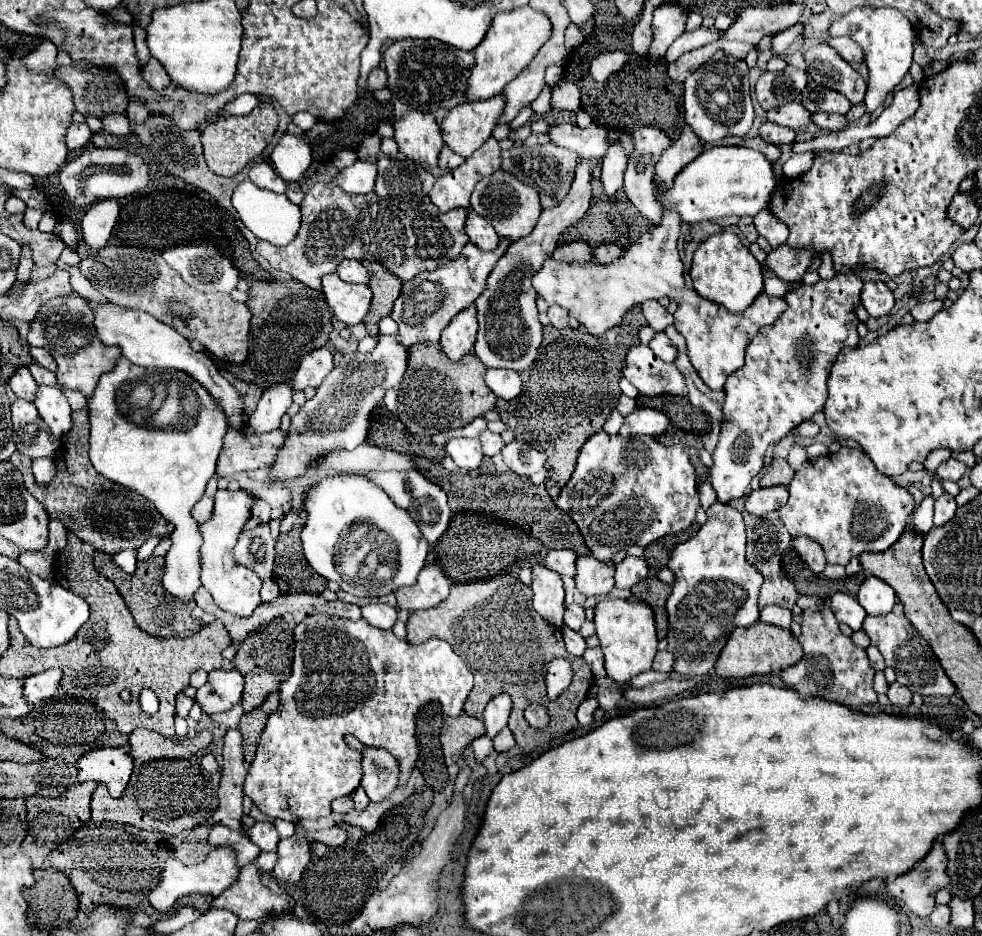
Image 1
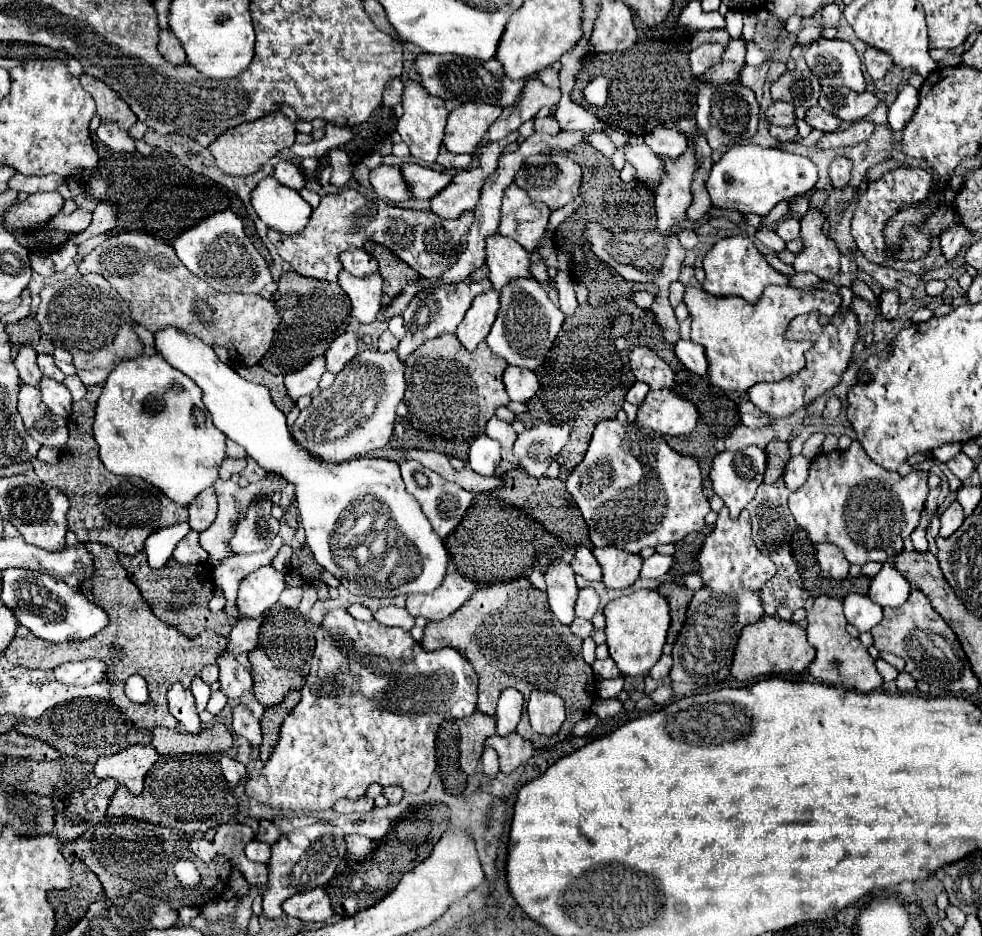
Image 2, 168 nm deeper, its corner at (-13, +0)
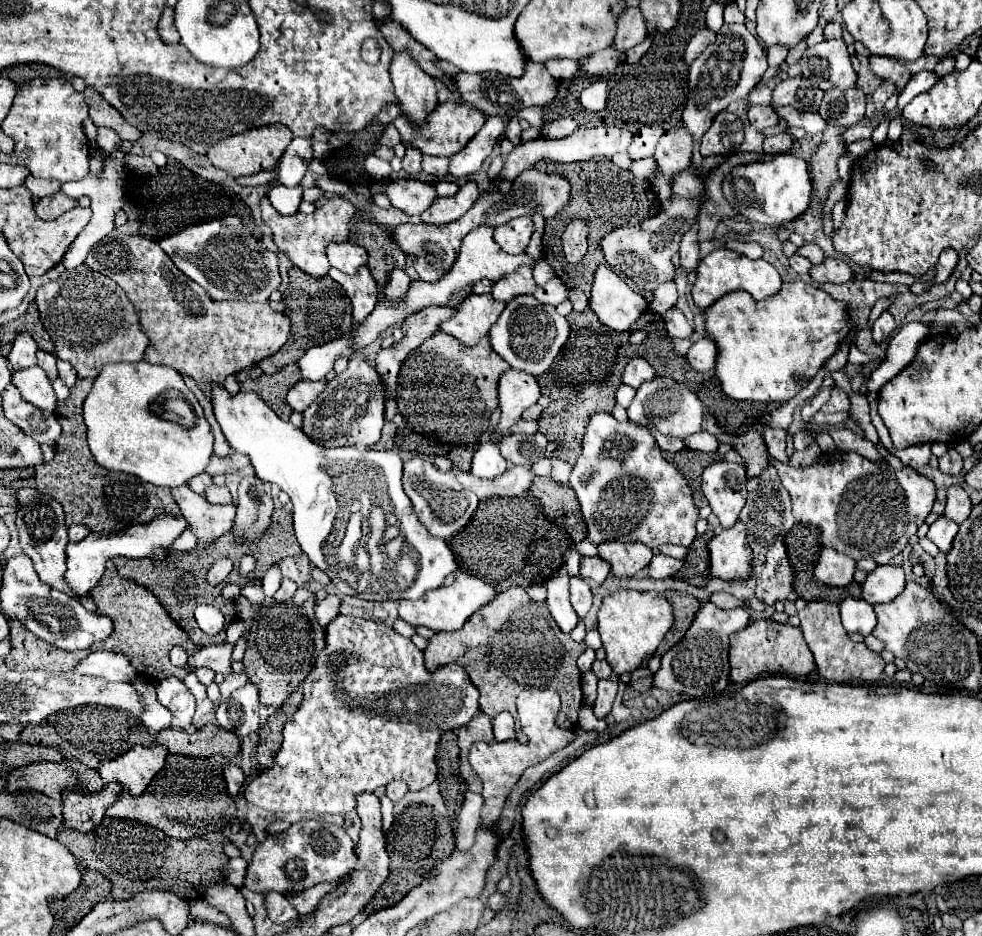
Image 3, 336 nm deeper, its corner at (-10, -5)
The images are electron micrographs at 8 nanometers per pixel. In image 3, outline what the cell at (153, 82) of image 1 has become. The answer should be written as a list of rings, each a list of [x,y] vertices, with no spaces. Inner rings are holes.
[[[166,7],[162,11],[162,17],[160,17],[160,23],[158,23],[158,33],[160,33],[160,39],[168,45],[176,45],[180,43],[180,35],[174,27],[174,17],[172,17],[172,9]]]

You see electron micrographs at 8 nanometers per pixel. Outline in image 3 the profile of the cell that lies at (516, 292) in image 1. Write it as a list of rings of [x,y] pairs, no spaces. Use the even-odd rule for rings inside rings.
[[[518,295],[506,303],[506,309],[502,311],[500,319],[492,325],[488,337],[492,349],[504,357],[504,361],[520,371],[526,371],[530,375],[542,375],[556,355],[560,353],[562,345],[566,343],[570,335],[570,327],[566,317],[558,315],[554,305],[544,305],[532,295]]]

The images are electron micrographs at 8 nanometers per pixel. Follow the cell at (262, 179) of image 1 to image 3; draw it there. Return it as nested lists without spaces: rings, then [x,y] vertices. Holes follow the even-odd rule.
[[[300,137],[294,139],[278,163],[278,183],[286,187],[298,187],[310,161],[312,161],[310,139]]]

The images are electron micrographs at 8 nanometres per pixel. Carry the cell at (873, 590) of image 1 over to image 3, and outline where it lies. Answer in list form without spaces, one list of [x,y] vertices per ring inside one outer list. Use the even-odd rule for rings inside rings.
[[[878,565],[862,583],[862,599],[870,605],[890,603],[904,591],[904,571],[898,565]]]

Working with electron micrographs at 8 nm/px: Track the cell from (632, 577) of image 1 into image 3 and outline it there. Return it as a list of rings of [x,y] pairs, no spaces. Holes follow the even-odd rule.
[[[662,553],[654,555],[650,565],[648,565],[648,577],[650,579],[666,579],[672,577],[674,573],[680,571],[680,567],[684,565],[684,561],[678,561],[674,557],[666,557]]]

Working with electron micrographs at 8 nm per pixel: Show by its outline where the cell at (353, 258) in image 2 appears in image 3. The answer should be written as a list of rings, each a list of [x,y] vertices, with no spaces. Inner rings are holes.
[[[332,243],[332,245],[328,245],[326,255],[328,255],[328,261],[332,267],[336,267],[348,275],[354,275],[368,261],[366,249],[352,245],[352,243],[340,243],[340,245]]]

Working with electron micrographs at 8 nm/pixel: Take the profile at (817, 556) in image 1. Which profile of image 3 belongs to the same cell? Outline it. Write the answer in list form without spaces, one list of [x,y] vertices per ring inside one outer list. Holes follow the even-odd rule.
[[[822,547],[820,557],[814,565],[814,577],[816,581],[822,581],[832,587],[846,587],[852,583],[854,569],[856,569],[856,561],[836,553],[834,549]]]

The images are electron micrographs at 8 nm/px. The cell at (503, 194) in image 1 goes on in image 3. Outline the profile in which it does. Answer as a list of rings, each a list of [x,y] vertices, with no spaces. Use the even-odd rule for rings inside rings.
[[[524,215],[496,227],[494,241],[500,245],[502,251],[510,255],[518,255],[526,251],[532,233],[534,233],[534,221],[530,215]]]

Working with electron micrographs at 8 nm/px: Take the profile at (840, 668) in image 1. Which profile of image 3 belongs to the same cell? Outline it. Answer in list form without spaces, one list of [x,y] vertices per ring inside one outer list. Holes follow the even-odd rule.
[[[810,601],[802,611],[798,611],[798,617],[802,621],[800,629],[804,633],[804,639],[814,653],[814,661],[818,667],[820,677],[824,677],[830,683],[870,683],[876,681],[882,675],[884,661],[878,653],[870,651],[864,643],[854,643],[848,633],[844,631],[840,623],[840,609],[836,603],[828,601]]]

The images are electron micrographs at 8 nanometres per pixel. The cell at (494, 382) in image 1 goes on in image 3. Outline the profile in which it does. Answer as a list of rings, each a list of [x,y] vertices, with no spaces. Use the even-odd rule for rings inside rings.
[[[508,369],[500,377],[498,399],[500,399],[502,417],[500,417],[500,423],[494,427],[494,433],[498,433],[498,439],[510,435],[510,425],[514,425],[520,413],[532,403],[536,403],[538,397],[540,397],[540,387],[532,375],[524,371]]]

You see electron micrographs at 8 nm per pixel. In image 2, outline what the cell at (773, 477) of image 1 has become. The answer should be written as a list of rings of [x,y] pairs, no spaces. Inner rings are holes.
[[[781,440],[769,442],[767,448],[765,448],[765,452],[767,452],[767,470],[765,470],[763,482],[771,484],[771,482],[775,482],[783,474],[785,464],[791,458],[791,454],[789,454],[787,442],[781,442]]]

